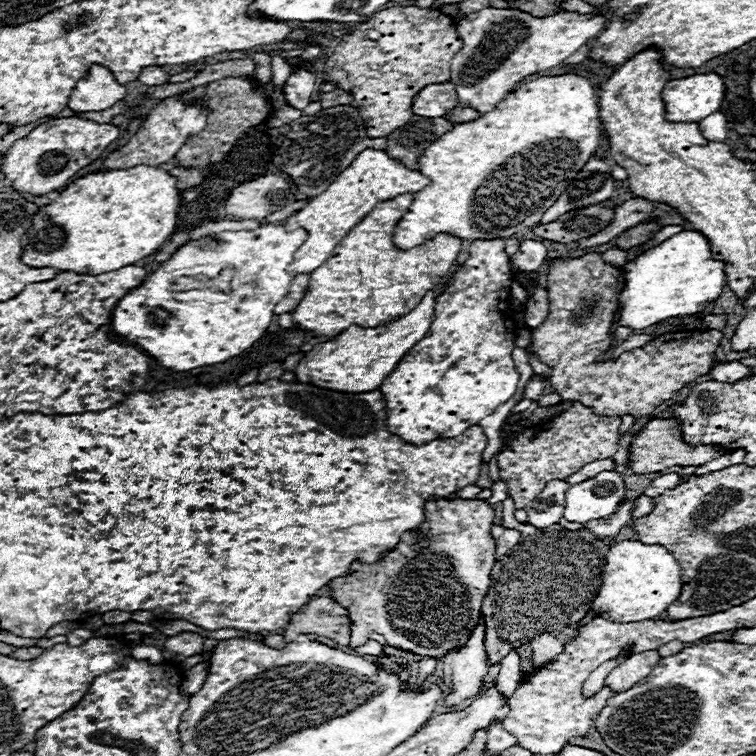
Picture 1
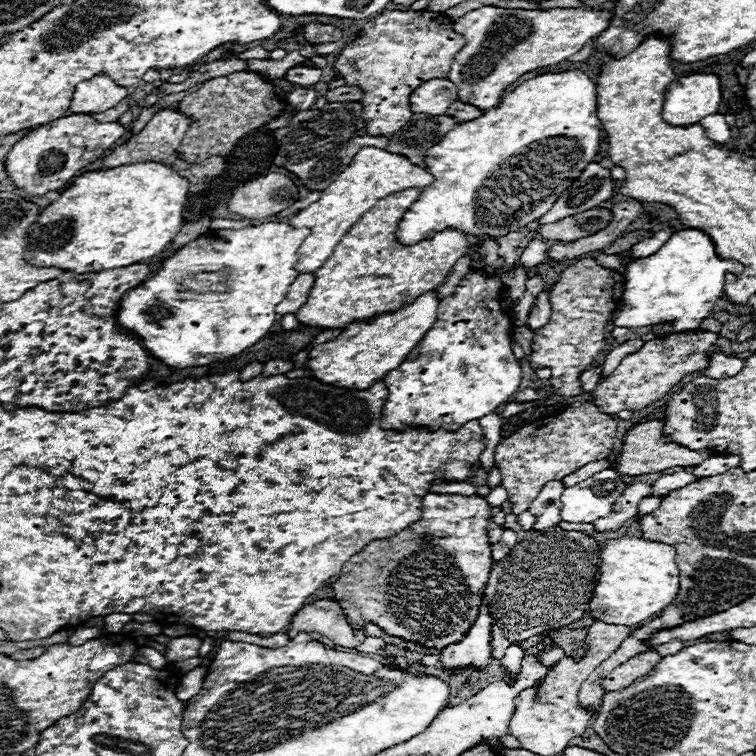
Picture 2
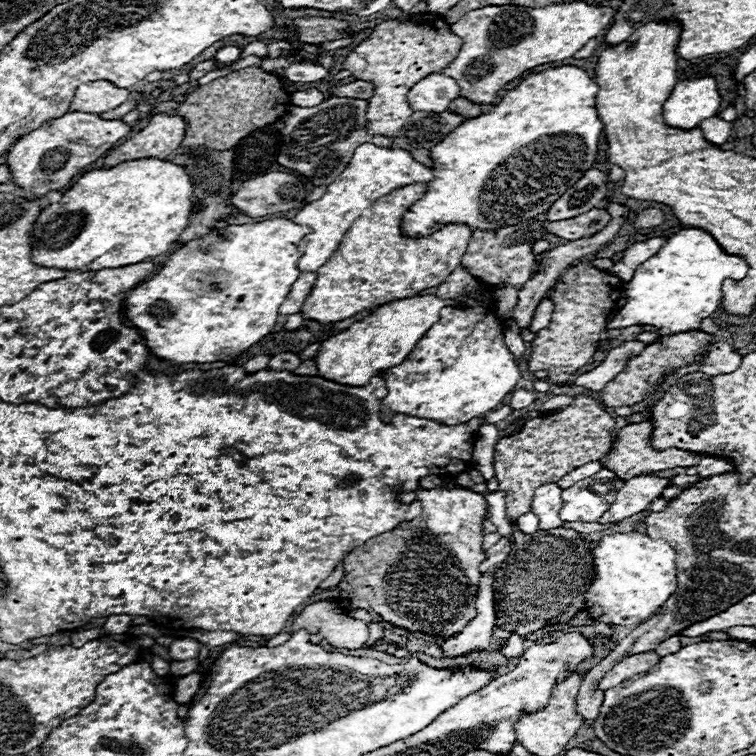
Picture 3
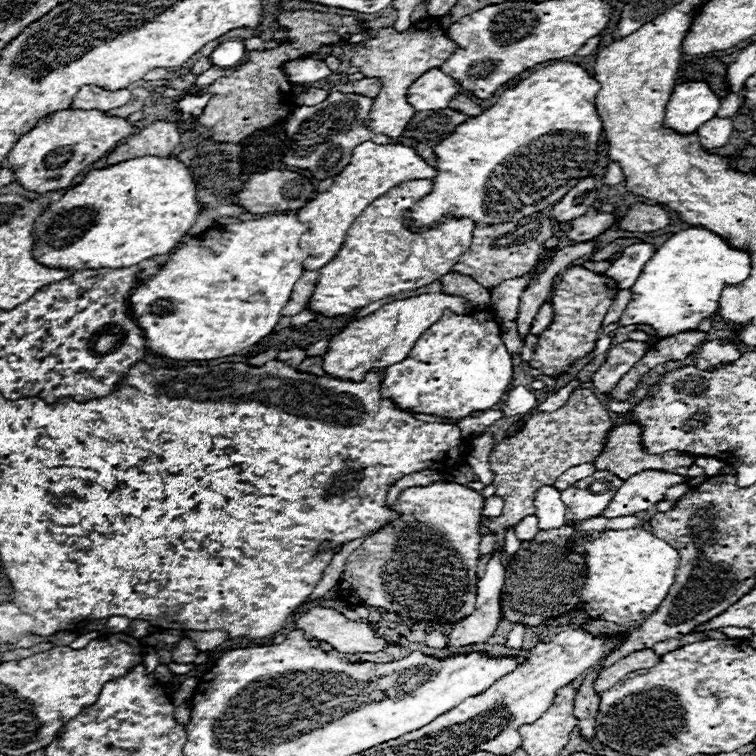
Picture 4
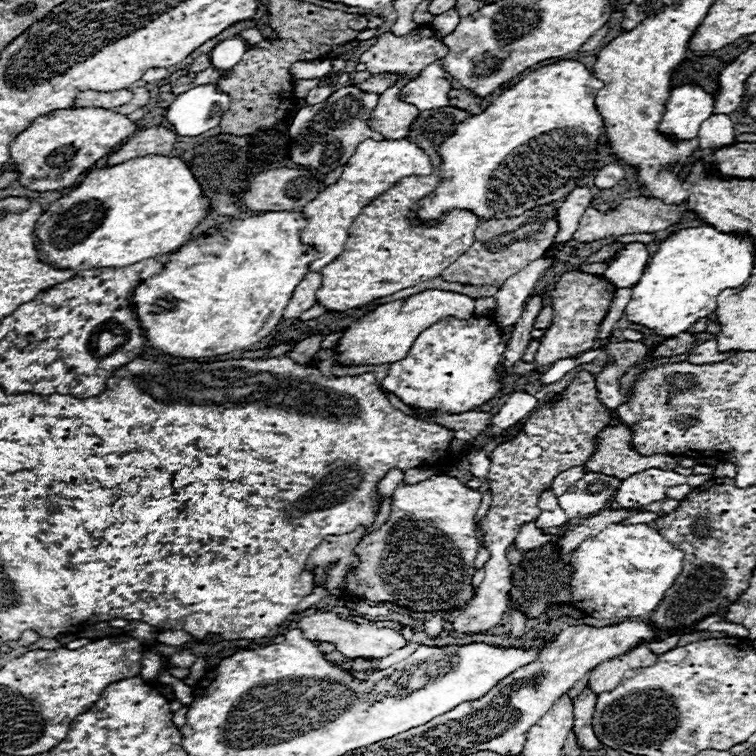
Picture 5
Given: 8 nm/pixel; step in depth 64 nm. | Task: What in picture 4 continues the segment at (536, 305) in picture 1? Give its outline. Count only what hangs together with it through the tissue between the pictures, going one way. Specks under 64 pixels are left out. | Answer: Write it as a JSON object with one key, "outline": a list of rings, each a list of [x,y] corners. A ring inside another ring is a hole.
{"outline":[[[544,302],[544,306],[540,306],[540,310],[538,310],[538,314],[536,314],[534,322],[532,322],[530,332],[532,332],[534,336],[538,336],[542,330],[546,330],[546,328],[550,326],[552,316],[554,316],[554,312],[552,312],[552,304],[550,304],[550,302]]]}

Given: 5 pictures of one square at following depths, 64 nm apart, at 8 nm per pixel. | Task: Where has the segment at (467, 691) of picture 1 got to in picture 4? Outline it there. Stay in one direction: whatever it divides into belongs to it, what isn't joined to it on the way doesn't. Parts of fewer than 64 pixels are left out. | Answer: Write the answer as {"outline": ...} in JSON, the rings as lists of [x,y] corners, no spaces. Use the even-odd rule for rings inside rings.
{"outline":[[[494,556],[486,566],[486,574],[478,582],[478,598],[474,614],[464,618],[450,630],[448,646],[460,648],[468,644],[482,644],[494,634],[502,616],[500,614],[502,582],[504,582],[504,566],[500,556]]]}

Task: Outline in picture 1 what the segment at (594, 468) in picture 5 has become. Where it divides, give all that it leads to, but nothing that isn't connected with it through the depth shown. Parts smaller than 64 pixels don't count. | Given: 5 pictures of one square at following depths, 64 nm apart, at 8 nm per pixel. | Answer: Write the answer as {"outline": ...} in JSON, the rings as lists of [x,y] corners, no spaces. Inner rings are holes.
{"outline":[[[656,418],[646,424],[646,428],[634,436],[630,446],[630,468],[636,474],[650,474],[650,472],[662,472],[670,466],[702,466],[704,462],[710,462],[718,456],[722,456],[726,450],[720,446],[690,446],[684,442],[680,422],[676,418]]]}

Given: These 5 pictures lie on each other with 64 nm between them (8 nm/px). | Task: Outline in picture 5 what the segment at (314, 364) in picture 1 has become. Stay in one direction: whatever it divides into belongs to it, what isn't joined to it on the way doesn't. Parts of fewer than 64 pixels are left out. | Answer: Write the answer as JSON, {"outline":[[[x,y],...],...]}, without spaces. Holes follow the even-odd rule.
{"outline":[[[426,290],[420,294],[414,294],[406,300],[396,300],[378,306],[374,312],[362,316],[358,322],[354,322],[350,328],[344,330],[344,336],[334,346],[336,358],[344,366],[358,366],[358,364],[392,364],[402,360],[408,350],[412,348],[414,340],[430,328],[434,322],[442,320],[444,316],[456,316],[456,318],[472,318],[474,316],[474,300],[466,294],[458,292],[444,292],[444,290]]]}

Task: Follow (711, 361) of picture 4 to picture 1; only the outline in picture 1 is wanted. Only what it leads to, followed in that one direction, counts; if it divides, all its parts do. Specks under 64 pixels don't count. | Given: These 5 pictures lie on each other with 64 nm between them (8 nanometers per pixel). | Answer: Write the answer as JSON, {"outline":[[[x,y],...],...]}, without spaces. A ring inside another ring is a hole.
{"outline":[[[726,362],[726,364],[718,364],[716,368],[712,368],[710,376],[718,382],[736,382],[742,378],[748,378],[752,374],[752,370],[740,362]]]}

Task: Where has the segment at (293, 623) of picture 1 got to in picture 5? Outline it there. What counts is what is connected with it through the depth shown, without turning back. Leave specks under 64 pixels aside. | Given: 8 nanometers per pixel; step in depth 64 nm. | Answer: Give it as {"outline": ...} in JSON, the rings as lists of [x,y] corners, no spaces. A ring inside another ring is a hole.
{"outline":[[[314,612],[310,616],[304,616],[304,618],[300,618],[298,628],[304,632],[304,638],[308,638],[308,640],[334,644],[336,650],[342,652],[346,658],[384,658],[384,656],[392,654],[394,650],[406,646],[406,640],[394,630],[376,628],[372,622],[356,624],[356,622],[340,618],[334,612]]]}

